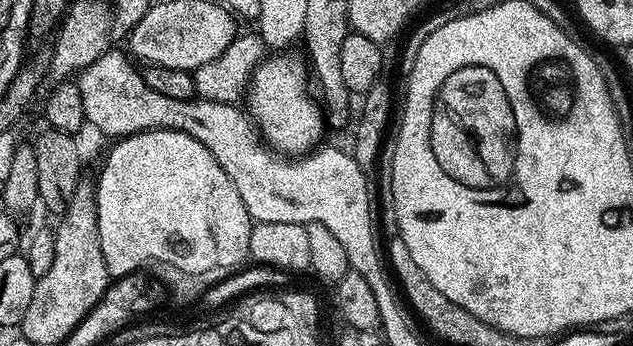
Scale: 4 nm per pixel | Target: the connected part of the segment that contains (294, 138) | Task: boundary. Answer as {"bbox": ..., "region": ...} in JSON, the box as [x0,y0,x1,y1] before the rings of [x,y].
{"bbox":[247,53,327,157],"region":[[[293,53],[270,54],[258,65],[248,86],[247,110],[273,150],[300,157],[322,142],[321,134],[327,131],[327,123],[318,100],[311,94],[311,75],[306,60],[300,54],[289,54]]]}

